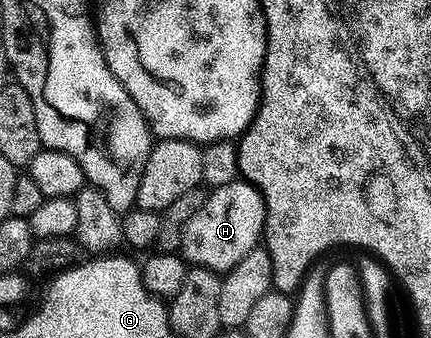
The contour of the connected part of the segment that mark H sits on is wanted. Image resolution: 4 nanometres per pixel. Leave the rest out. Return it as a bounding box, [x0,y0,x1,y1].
[181,179,264,275]

